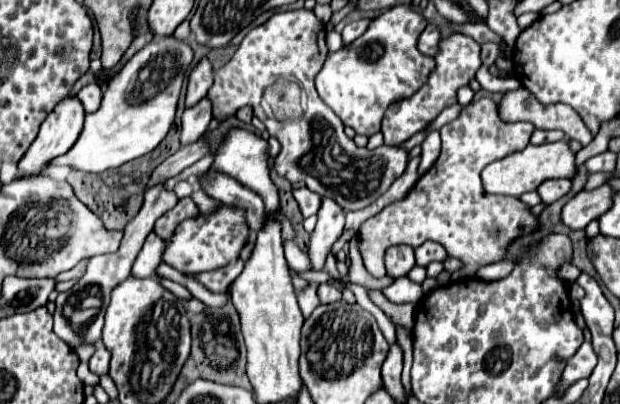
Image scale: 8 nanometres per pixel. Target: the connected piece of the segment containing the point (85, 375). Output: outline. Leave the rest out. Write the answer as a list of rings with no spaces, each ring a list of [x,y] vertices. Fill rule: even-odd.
[[[82,362],[82,364],[80,364],[80,368],[78,368],[78,378],[80,378],[84,384],[90,384],[90,386],[96,386],[96,384],[100,382],[100,378],[88,370],[88,362]]]

